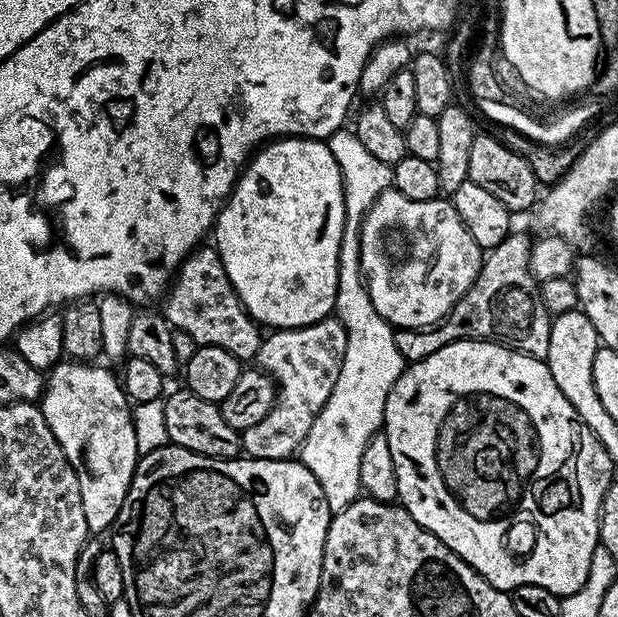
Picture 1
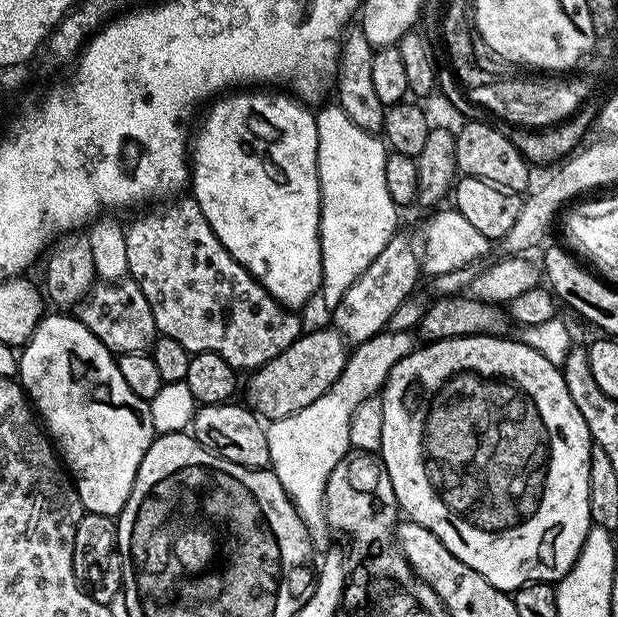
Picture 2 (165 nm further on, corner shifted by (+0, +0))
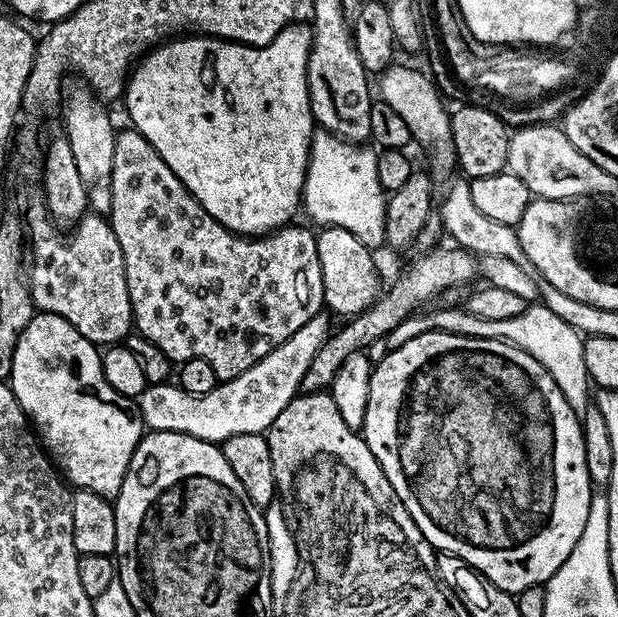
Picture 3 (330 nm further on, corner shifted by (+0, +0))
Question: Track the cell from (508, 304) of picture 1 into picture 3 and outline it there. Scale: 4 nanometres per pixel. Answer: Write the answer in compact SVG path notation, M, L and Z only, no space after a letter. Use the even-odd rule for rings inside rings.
M323 227L316 238L319 265L322 266L325 307L343 318L351 318L371 307L381 295L380 276L372 258L373 253L358 238L342 227Z

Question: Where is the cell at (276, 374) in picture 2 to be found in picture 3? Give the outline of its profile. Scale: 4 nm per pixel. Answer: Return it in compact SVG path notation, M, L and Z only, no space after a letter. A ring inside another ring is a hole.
M459 246L448 248L433 247L425 256L420 256L400 276L400 281L392 289L379 295L364 312L351 317L345 328L335 329L317 354L314 355L313 364L306 371L303 381L303 391L311 394L327 389L338 370L350 358L350 354L364 350L364 336L373 336L374 339L387 337L404 319L417 310L423 309L427 300L435 301L441 293L450 288L463 289L478 276L478 260L472 253Z

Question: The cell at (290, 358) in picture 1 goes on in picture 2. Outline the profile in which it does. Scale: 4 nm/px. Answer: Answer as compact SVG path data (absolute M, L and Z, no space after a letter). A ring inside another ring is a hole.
M397 234L366 266L366 270L344 292L344 297L335 301L331 323L335 325L341 336L345 337L349 345L355 346L374 338L379 332L387 329L391 315L398 306L417 291L416 279L422 276L422 248L412 236Z

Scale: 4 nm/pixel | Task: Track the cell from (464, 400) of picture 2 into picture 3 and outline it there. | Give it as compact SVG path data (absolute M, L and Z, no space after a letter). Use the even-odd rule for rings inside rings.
M427 332L418 334L418 338L410 338L410 342L400 348L391 349L373 367L362 435L374 458L378 458L390 486L394 486L394 494L398 494L410 518L414 518L418 530L422 530L424 541L431 544L437 553L463 560L503 592L518 594L527 588L547 585L548 579L560 569L562 562L566 562L570 550L574 550L578 538L582 538L582 530L586 530L594 485L586 470L584 433L580 430L580 422L581 417L570 406L570 402L562 398L562 390L558 390L549 372L515 344L509 344L506 340L487 340L449 332Z

